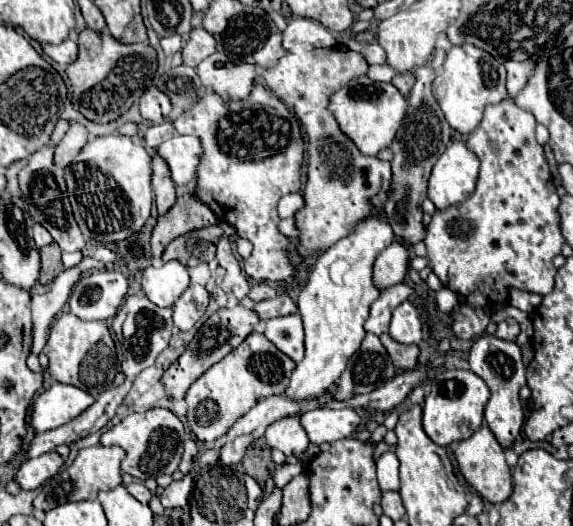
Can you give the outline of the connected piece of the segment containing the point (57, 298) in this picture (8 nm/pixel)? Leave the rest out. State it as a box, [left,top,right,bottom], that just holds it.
[29,255,105,355]

